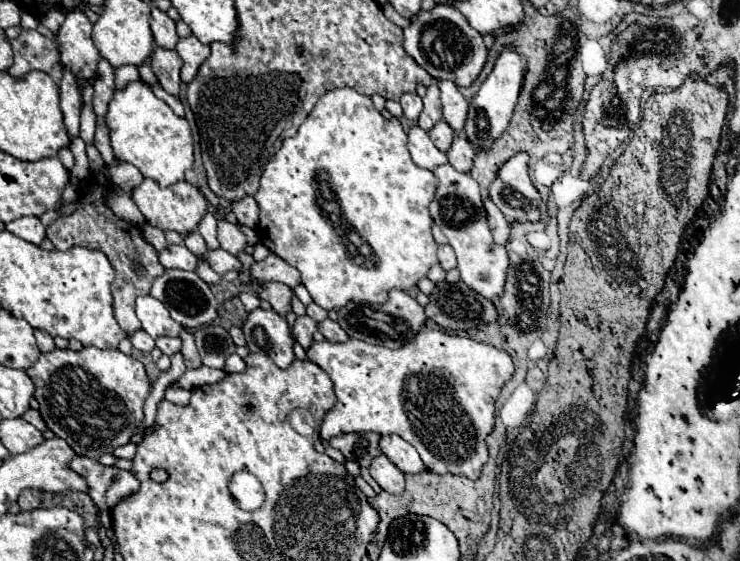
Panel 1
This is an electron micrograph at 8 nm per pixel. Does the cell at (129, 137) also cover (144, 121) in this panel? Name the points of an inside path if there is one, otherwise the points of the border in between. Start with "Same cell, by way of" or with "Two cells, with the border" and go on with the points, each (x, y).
Same cell, by way of (134, 127)

